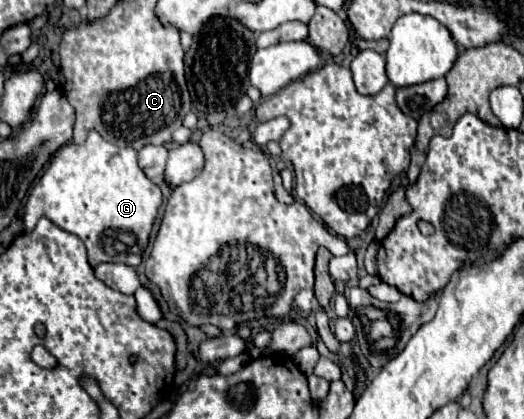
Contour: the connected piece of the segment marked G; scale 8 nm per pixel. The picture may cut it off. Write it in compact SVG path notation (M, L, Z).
M90 131L82 145L62 145L38 175L26 201L24 231L30 231L40 217L48 217L84 241L92 267L106 261L138 267L160 205L160 187L138 167L136 149L116 147L98 131Z

